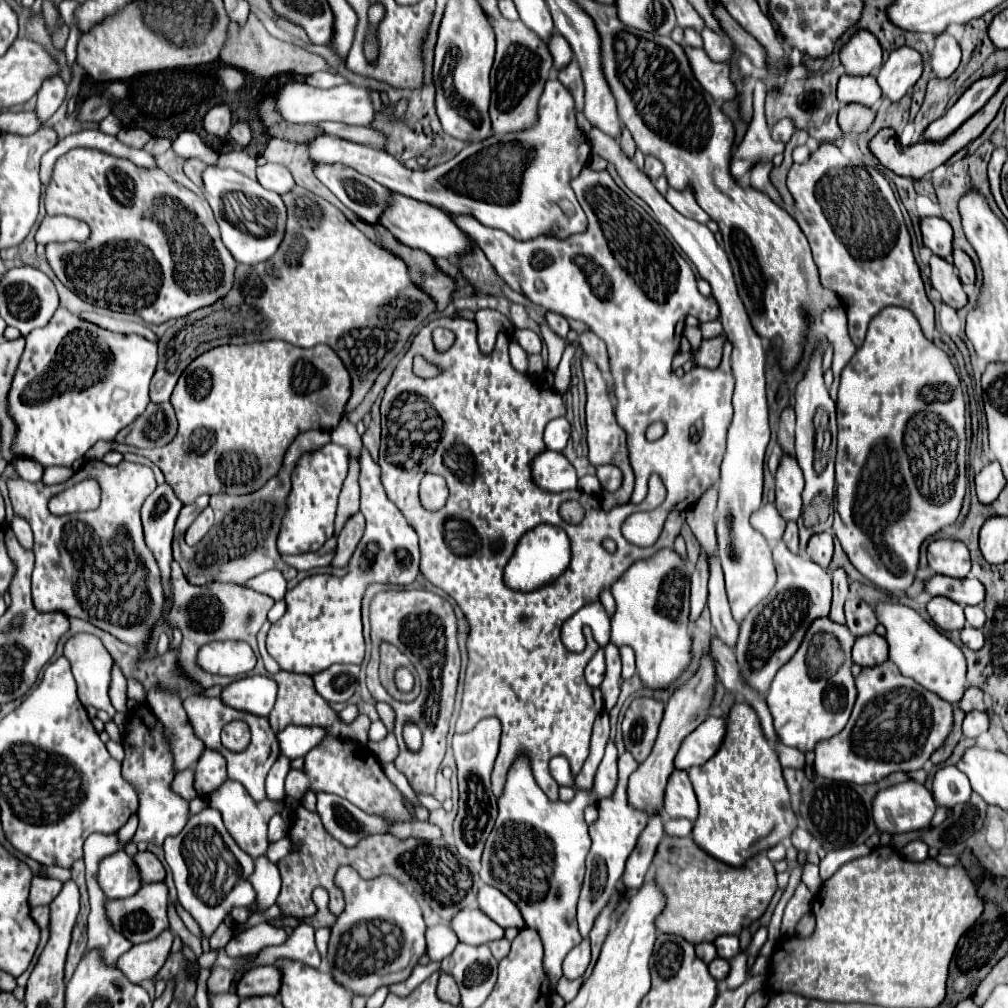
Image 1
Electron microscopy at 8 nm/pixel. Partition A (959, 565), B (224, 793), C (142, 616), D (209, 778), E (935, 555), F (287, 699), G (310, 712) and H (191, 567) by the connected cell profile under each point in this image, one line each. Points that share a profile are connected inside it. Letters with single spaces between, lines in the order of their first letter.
A E
B
C
D
F G
H

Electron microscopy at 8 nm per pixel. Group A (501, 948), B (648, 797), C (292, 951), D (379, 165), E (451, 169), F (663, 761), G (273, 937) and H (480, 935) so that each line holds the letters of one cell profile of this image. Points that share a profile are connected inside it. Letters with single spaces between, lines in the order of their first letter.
A
B F
C
D E
G
H

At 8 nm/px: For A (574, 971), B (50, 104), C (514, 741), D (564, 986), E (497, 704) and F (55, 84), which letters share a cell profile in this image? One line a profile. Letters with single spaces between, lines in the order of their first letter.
A
B F
C E
D

